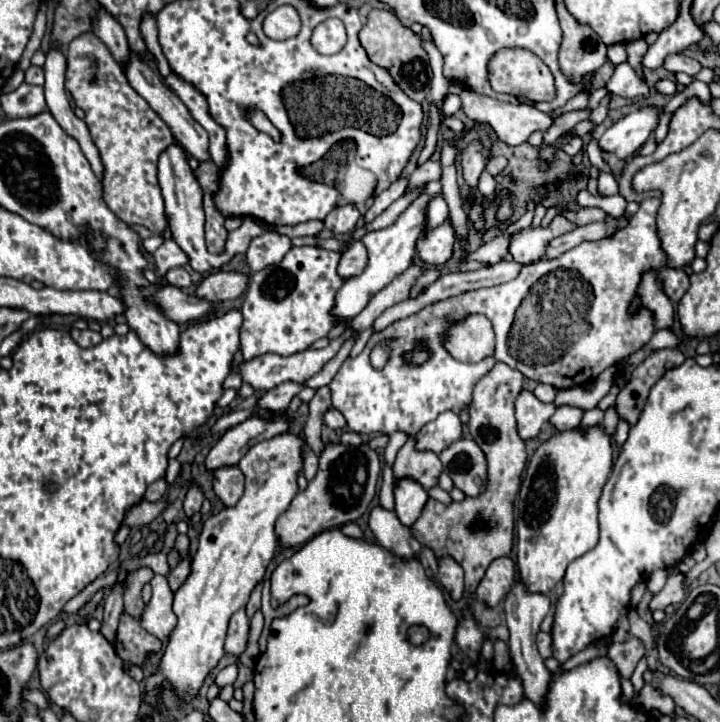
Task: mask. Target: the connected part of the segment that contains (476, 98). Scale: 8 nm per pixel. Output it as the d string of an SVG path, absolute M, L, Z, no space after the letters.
M462 90L460 98L462 98L462 108L468 114L468 118L488 122L496 130L500 140L504 140L510 146L526 142L534 130L548 130L554 122L554 118L550 114L540 112L538 108L534 108L530 104L508 104L508 102L500 102L500 100L494 100L488 96L480 96L480 94L470 92L470 90Z

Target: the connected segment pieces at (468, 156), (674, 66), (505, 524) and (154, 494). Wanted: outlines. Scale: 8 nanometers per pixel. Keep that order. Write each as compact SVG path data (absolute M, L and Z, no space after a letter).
M468 144L462 150L460 162L462 162L462 172L464 172L464 182L474 192L476 186L478 186L478 178L484 172L486 156L484 156L484 152L482 152L482 148L478 144Z
M672 54L666 58L664 62L664 68L670 70L670 72L686 72L688 76L694 76L696 72L700 72L702 64L694 58L688 58L684 54Z
M496 362L496 366L474 386L468 428L474 442L484 450L488 460L486 492L478 498L466 498L464 502L452 502L448 506L434 498L428 498L422 514L412 526L414 536L422 544L432 548L438 558L448 554L456 558L458 564L462 564L468 592L476 590L490 562L500 556L508 556L514 544L512 510L514 498L520 488L520 476L526 466L526 450L522 438L518 436L514 418L514 400L522 390L522 380L524 376L520 374L520 370L514 370L504 362Z
M160 478L160 480L156 480L156 482L152 482L152 486L148 486L148 490L146 490L146 500L148 502L156 502L156 500L160 500L164 494L166 494L166 488L168 488L168 484L166 484L166 480L164 478Z

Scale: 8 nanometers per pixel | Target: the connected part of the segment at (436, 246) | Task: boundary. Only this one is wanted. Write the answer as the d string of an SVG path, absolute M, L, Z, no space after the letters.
M450 220L430 230L426 236L420 236L416 242L420 260L434 266L444 266L450 260L452 246L454 246L454 230L452 230Z

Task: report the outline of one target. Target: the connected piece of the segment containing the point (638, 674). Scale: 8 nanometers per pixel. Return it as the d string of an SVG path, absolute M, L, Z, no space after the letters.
M646 656L636 664L636 668L634 668L634 672L632 672L632 676L630 676L630 682L632 682L632 686L634 686L634 692L638 694L640 690L642 690L642 686L644 686L644 680L642 680L642 674L644 674L644 670L648 668L648 664L646 664Z

